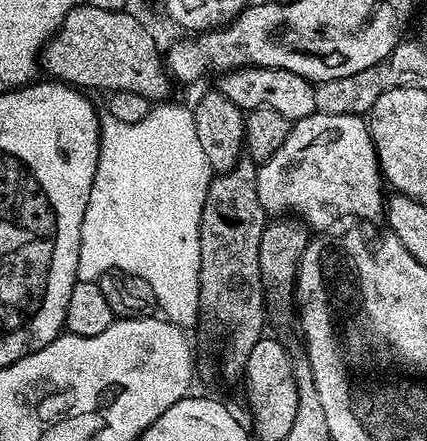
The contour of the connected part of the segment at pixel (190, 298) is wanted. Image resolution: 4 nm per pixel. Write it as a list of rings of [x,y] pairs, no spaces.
[[[160,102],[141,121],[127,124],[105,115],[100,122],[98,170],[90,190],[90,202],[82,218],[77,280],[99,281],[106,271],[137,275],[153,287],[156,307],[167,319],[192,330],[200,311],[200,219],[213,178],[210,162],[198,143],[192,108]]]

